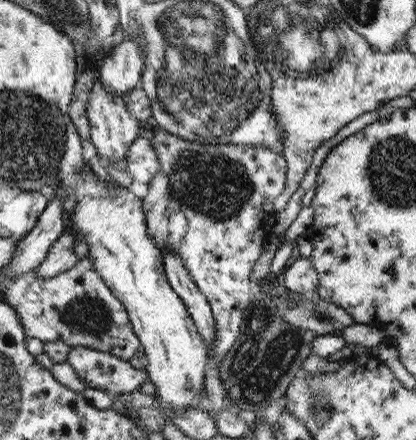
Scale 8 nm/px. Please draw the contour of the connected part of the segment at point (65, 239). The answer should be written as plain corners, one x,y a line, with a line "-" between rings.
63,234
51,247
45,261
36,269
36,274
41,278
50,278
72,268
80,258
74,254
74,246
79,240
72,234

